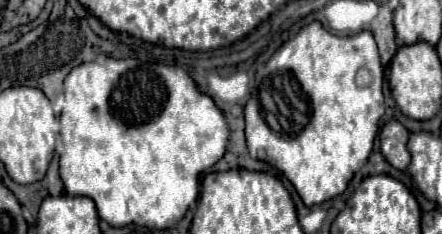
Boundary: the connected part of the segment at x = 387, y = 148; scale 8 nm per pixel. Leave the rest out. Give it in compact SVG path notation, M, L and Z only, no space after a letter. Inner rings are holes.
M392 119L388 121L382 131L380 131L380 149L382 149L382 155L386 157L386 161L390 165L394 165L396 169L406 169L408 163L410 163L410 153L406 149L406 143L408 143L408 129Z

